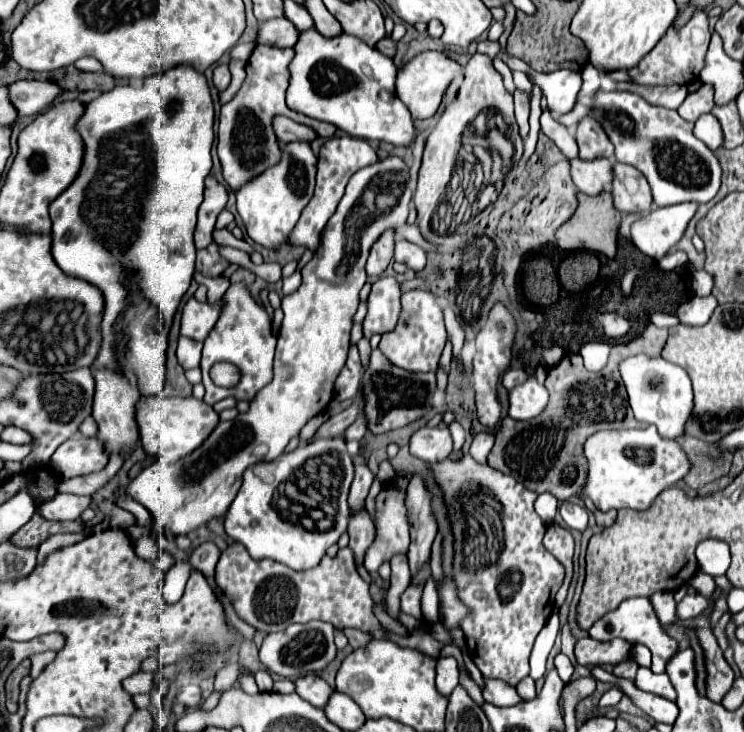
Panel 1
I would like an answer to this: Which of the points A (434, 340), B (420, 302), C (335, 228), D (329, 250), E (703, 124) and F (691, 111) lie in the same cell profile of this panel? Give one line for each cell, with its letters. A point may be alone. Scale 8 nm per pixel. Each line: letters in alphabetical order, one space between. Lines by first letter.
A B
C D
E
F

